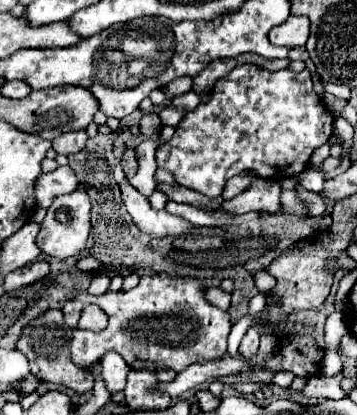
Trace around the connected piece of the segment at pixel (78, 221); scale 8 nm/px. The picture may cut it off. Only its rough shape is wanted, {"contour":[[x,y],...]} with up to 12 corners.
{"contour":[[84,189],[48,207],[36,245],[52,257],[74,257],[90,235]]}

